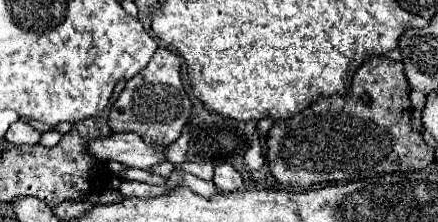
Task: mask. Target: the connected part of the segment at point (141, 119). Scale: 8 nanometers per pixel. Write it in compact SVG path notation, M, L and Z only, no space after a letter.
M159 47L149 65L141 69L131 81L127 81L119 99L113 103L109 113L111 131L137 133L147 143L157 143L161 147L169 147L171 143L175 143L191 115L191 101L183 89L179 71L179 55L171 53L165 47Z

